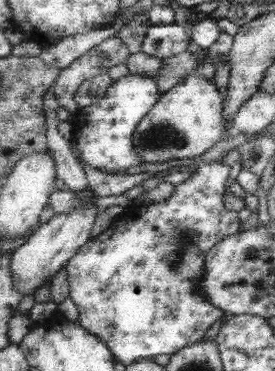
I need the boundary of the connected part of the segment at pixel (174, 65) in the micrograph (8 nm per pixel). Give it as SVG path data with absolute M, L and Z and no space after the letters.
M190 39L190 45L188 45L186 51L166 59L166 67L155 78L159 97L166 95L178 82L184 81L185 77L188 77L196 69L196 65L198 65L197 59L204 53L205 51Z

